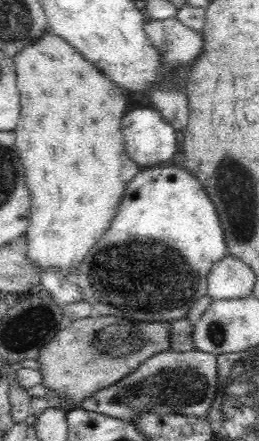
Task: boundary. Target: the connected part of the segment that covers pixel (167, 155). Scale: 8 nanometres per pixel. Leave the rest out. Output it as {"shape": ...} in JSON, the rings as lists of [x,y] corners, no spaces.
{"shape":[[[135,108],[128,110],[122,118],[121,132],[128,157],[141,168],[169,164],[177,152],[177,131],[155,108]]]}

